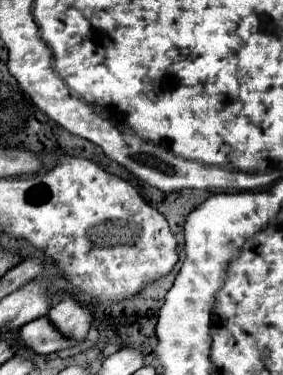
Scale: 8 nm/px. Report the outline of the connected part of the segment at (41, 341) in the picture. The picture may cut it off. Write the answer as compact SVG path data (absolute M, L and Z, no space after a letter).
M38 317L26 323L18 331L18 341L22 341L24 347L28 347L38 355L48 355L48 353L66 349L70 345L70 341L64 339L64 335L58 335L54 325L48 323L46 317Z

